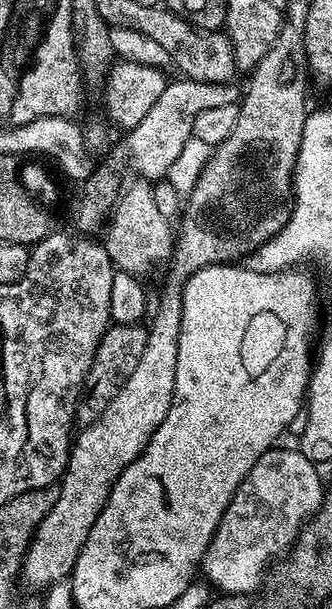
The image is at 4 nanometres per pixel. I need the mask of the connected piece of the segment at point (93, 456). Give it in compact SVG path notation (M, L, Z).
M285 16L282 17L282 26L279 27L277 35L274 36L272 42L267 46L264 57L258 59L258 63L249 72L250 84L246 87L246 96L243 97L242 103L243 107L240 107L238 111L238 120L234 123L234 130L228 133L228 138L230 138L230 143L225 143L226 147L219 145L222 151L213 148L213 152L218 155L218 159L210 156L206 164L210 166L210 171L204 171L206 175L200 173L199 177L202 178L202 183L196 181L195 185L198 187L198 191L192 189L189 193L188 198L185 200L184 205L186 205L190 211L186 210L183 206L180 211L180 215L186 218L186 235L182 235L182 243L177 240L173 240L172 243L172 254L168 260L168 268L170 267L170 276L166 279L166 288L162 291L162 300L158 303L158 308L154 311L154 320L148 323L148 333L147 333L147 344L144 345L143 355L139 359L139 364L136 365L136 369L133 370L132 375L127 377L127 381L120 388L119 392L116 393L115 397L102 411L97 412L96 418L98 419L95 423L90 423L82 432L77 432L76 438L73 440L72 446L70 448L70 457L66 460L66 470L62 472L60 476L60 484L62 483L62 488L56 491L54 495L54 504L50 506L49 511L46 512L46 516L39 521L37 527L34 528L33 535L30 536L29 543L26 544L26 549L24 554L20 559L20 579L27 583L30 587L42 587L41 589L49 588L51 585L59 582L63 577L69 576L70 572L74 570L74 563L78 559L79 553L82 552L82 542L86 539L87 532L90 531L90 526L93 525L94 519L101 510L103 504L106 503L106 496L109 494L110 488L115 479L118 478L120 474L127 465L135 459L135 457L140 454L142 448L145 447L147 439L150 438L151 431L155 431L160 425L160 421L168 413L170 408L170 398L174 396L174 370L176 369L176 349L178 348L178 330L180 329L180 317L182 316L182 284L185 283L188 276L190 276L193 271L199 271L202 267L207 267L213 263L230 263L231 261L241 260L244 256L247 256L252 250L261 246L268 238L278 233L281 229L285 220L287 218L286 213L282 209L282 202L287 202L288 196L292 191L292 174L294 162L296 161L297 151L299 149L299 141L301 137L301 130L303 128L303 123L308 114L308 106L306 107L306 83L308 84L307 76L304 72L307 70L306 66L306 50L304 49L304 23L294 23L294 19L288 19Z

